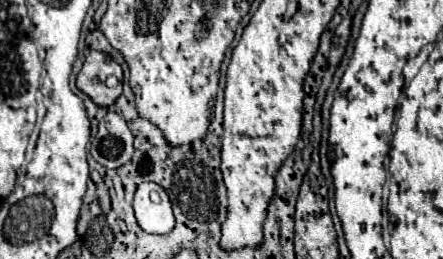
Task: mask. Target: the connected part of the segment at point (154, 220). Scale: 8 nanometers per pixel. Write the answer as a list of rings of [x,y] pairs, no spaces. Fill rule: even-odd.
[[[141,183],[135,191],[133,201],[137,223],[143,231],[163,235],[169,233],[175,225],[175,217],[171,211],[171,201],[157,183]]]

